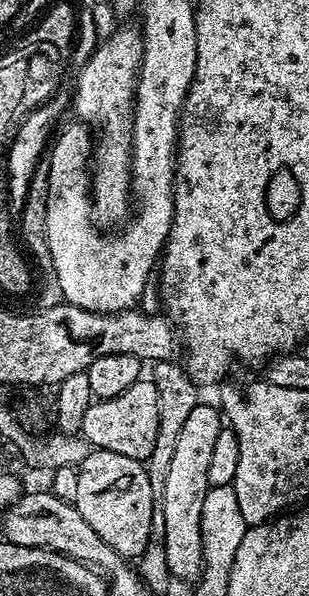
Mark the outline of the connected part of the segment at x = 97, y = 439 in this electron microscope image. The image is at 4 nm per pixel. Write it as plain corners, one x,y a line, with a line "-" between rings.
151,379
136,381
119,395
94,400
86,409
79,426
80,436
93,449
115,451
139,462
146,462
154,450
159,430
159,397

